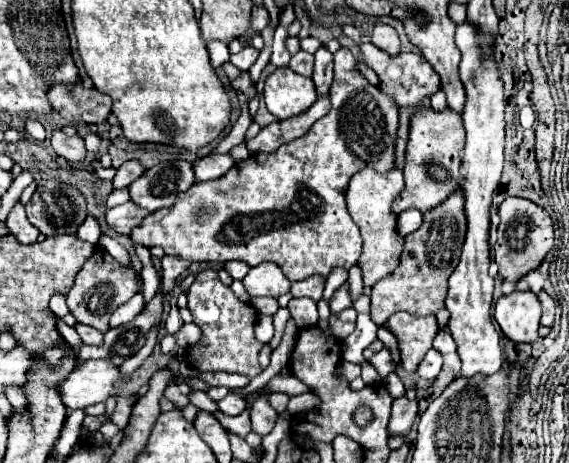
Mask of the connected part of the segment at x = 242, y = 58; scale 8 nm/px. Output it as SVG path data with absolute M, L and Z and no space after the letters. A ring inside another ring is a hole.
M247 46L245 50L241 50L239 54L233 54L231 56L231 64L237 66L239 70L249 70L253 66L253 62L257 60L259 52L253 48L253 46Z

